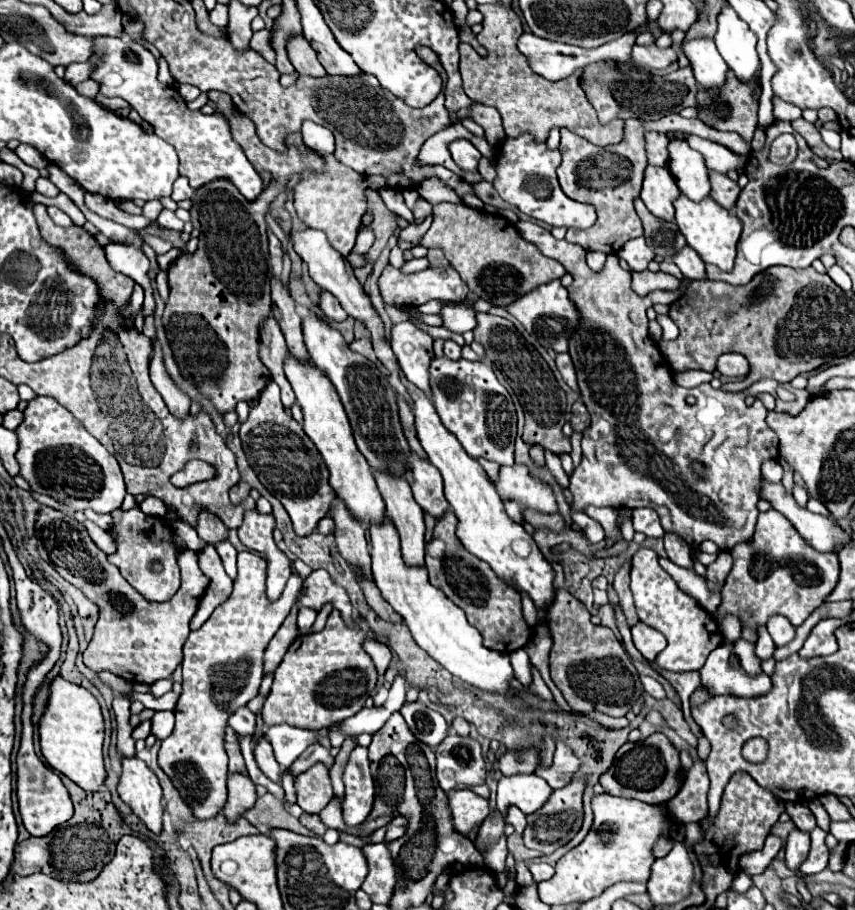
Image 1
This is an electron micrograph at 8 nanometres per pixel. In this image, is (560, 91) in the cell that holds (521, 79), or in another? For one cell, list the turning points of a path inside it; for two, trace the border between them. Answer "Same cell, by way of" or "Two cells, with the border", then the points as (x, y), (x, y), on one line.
Same cell, by way of (540, 86)

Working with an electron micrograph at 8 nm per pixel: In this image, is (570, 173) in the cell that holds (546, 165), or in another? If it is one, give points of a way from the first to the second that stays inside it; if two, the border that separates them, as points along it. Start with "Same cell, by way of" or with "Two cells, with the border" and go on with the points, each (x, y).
Two cells, with the border (559, 149), (561, 163), (557, 170), (557, 178), (562, 191), (571, 200), (593, 205), (597, 215), (596, 222), (590, 228), (568, 228)

